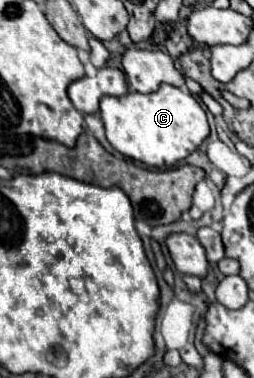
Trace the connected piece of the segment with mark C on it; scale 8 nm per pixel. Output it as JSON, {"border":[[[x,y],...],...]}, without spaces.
{"border":[[[167,83],[153,93],[129,91],[121,97],[105,95],[101,99],[99,111],[109,143],[121,155],[141,161],[149,167],[171,167],[193,153],[209,135],[209,123],[197,99],[187,89]]]}

